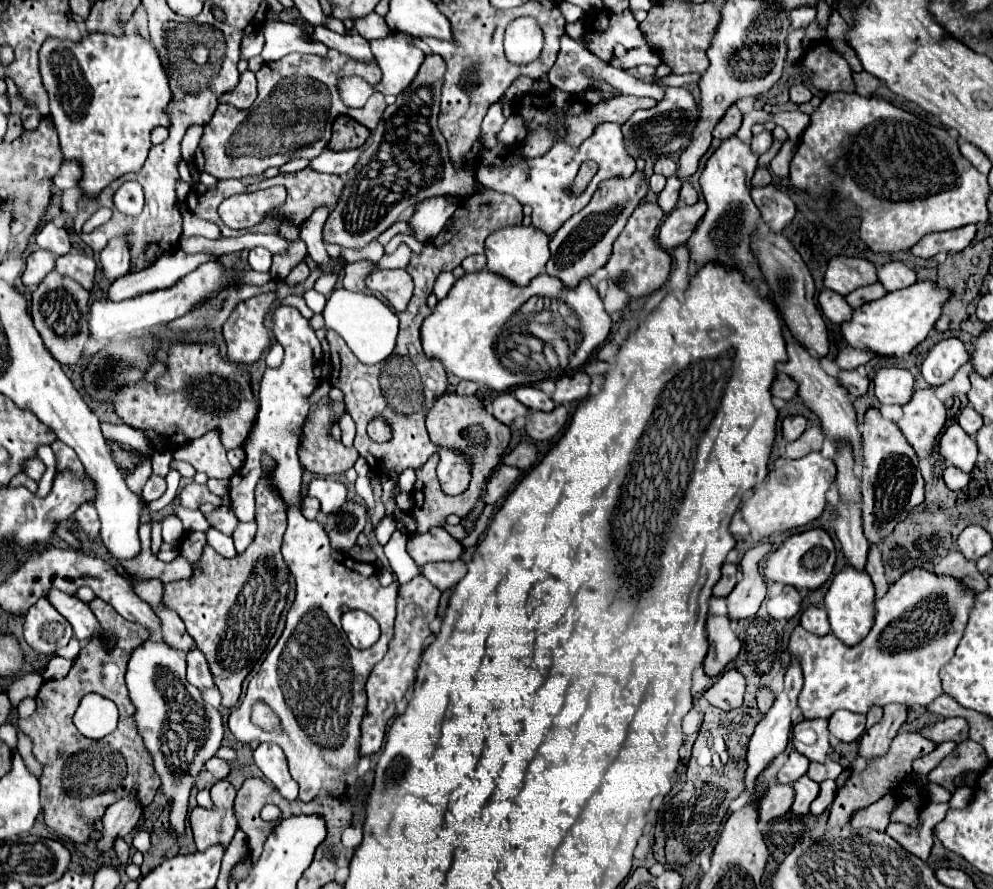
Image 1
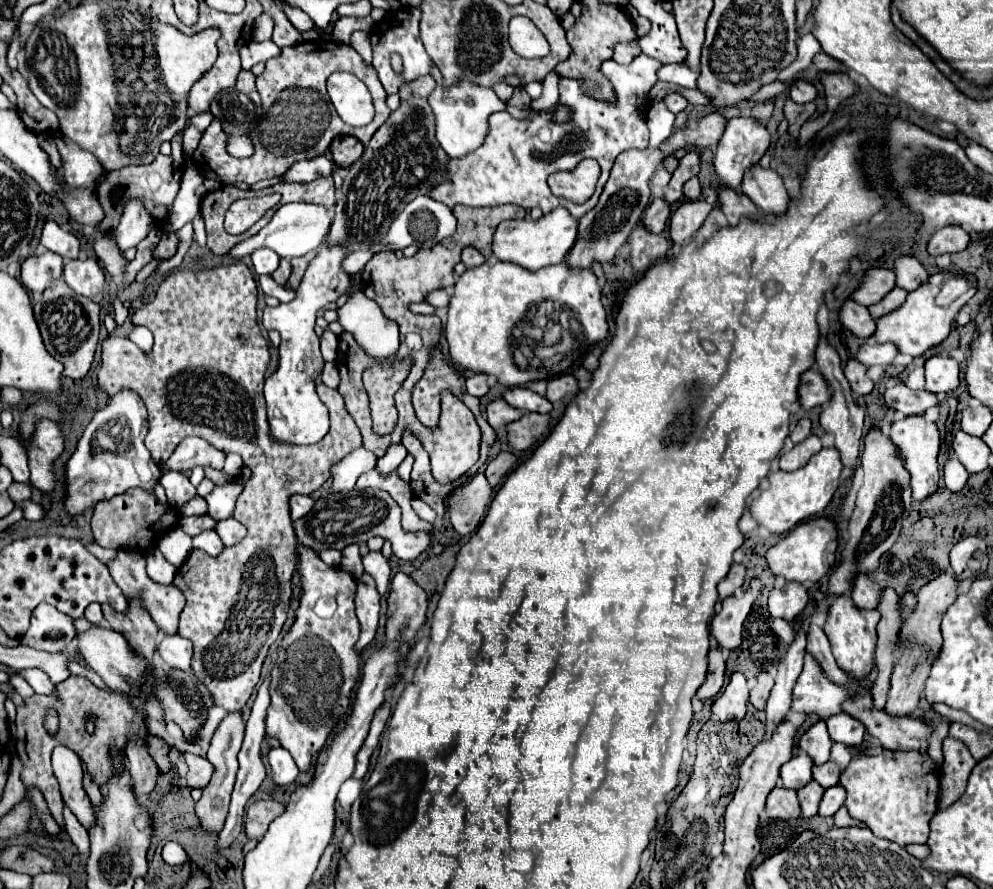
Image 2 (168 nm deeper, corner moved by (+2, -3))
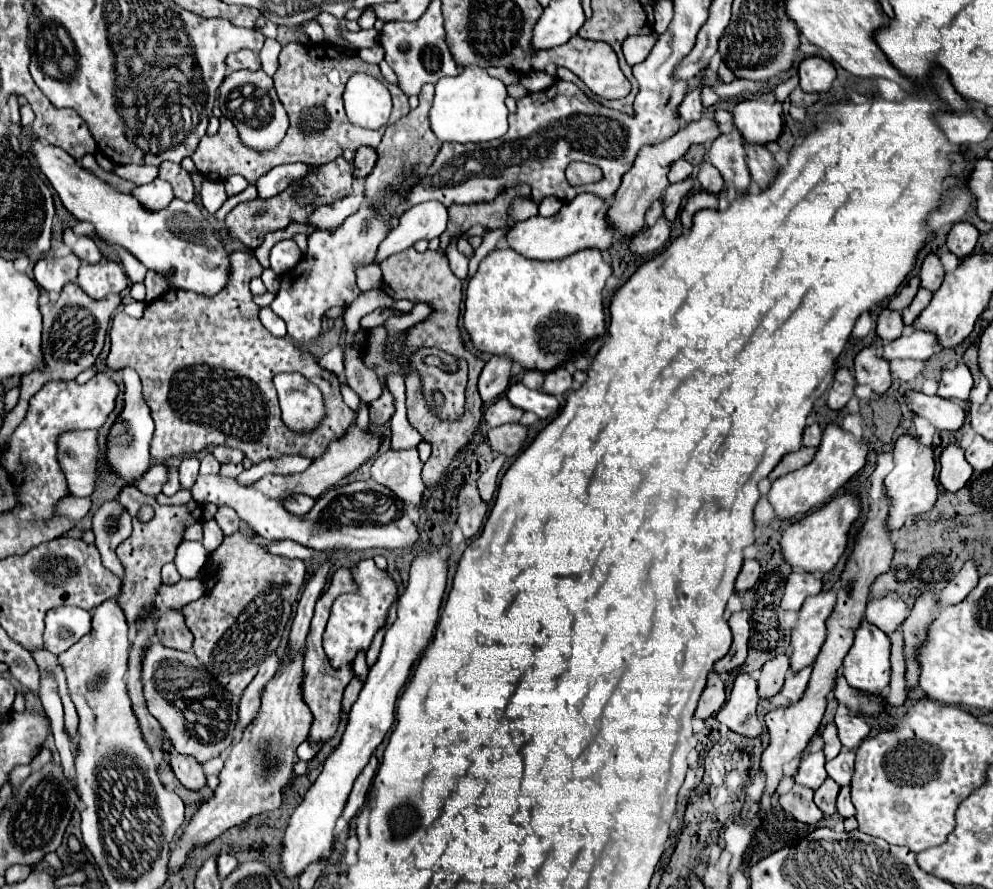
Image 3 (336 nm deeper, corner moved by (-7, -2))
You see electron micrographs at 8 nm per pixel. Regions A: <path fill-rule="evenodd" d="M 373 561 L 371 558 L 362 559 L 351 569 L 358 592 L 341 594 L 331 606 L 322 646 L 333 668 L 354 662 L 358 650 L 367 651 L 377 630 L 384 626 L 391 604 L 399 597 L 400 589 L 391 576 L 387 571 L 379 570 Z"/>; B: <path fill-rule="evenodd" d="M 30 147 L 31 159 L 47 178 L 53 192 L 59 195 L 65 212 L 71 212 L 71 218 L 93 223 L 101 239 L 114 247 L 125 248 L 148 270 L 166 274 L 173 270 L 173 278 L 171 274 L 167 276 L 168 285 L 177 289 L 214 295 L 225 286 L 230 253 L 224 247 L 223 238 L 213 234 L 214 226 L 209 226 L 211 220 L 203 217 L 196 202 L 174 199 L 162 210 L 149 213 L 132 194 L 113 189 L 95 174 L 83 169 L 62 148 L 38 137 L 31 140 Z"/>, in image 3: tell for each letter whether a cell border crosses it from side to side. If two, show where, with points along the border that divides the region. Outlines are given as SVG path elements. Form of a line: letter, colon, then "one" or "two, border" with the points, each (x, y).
A: one
B: one

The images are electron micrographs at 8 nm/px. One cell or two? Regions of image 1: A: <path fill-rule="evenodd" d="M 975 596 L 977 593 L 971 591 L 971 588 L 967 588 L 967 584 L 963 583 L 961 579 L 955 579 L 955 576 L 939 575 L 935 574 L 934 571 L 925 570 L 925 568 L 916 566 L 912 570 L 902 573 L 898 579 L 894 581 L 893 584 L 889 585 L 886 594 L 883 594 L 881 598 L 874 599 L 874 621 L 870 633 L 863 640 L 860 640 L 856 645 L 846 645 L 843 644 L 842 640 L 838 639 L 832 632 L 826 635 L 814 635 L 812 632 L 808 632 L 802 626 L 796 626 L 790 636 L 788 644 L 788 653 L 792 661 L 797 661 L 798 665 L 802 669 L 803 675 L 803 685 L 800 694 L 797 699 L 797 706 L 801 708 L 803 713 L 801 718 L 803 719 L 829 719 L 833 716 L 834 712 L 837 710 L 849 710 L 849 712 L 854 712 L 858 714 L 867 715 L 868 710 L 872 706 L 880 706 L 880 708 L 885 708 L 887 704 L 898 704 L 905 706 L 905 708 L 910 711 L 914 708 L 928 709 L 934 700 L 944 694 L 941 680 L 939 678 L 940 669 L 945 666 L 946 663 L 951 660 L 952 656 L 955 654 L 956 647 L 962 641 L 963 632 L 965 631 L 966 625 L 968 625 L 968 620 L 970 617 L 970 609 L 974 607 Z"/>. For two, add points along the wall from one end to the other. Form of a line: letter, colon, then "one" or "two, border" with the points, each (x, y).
A: one

